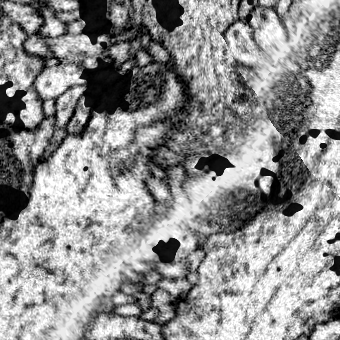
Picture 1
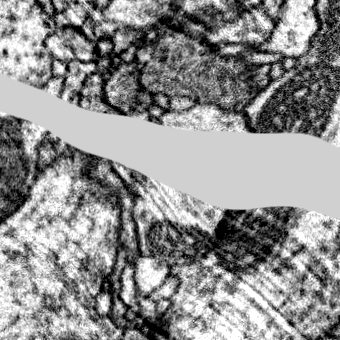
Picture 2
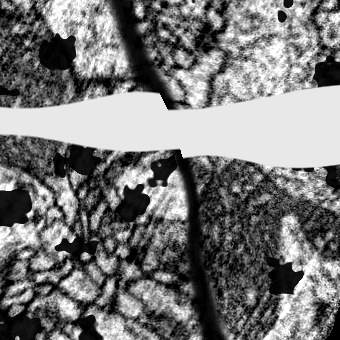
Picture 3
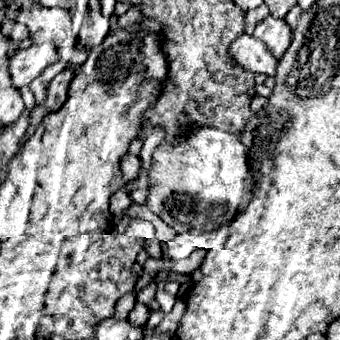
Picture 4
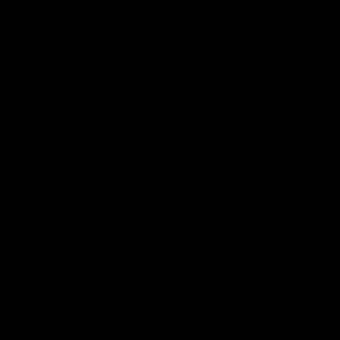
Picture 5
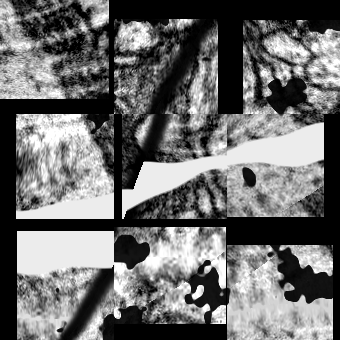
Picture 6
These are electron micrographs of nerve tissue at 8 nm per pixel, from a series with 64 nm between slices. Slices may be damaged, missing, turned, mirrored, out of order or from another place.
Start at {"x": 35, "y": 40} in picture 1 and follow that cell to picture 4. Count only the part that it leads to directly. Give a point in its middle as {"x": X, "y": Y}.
{"x": 16, "y": 32}

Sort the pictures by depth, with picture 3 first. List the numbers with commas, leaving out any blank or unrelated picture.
3, 2, 6, 1, 4

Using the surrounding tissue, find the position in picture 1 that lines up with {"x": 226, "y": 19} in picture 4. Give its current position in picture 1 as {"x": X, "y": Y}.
{"x": 226, "y": 1}

